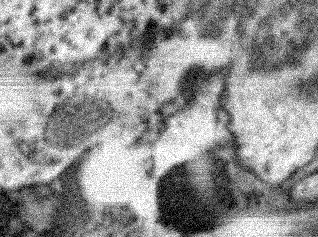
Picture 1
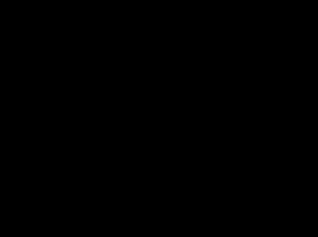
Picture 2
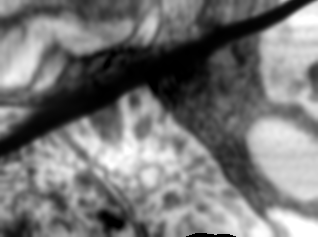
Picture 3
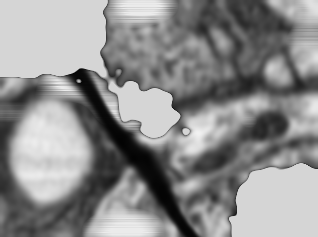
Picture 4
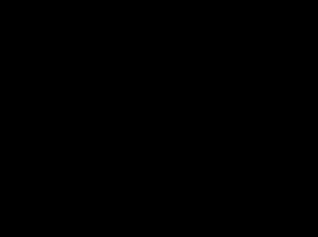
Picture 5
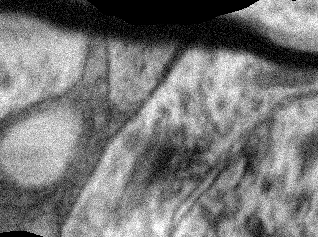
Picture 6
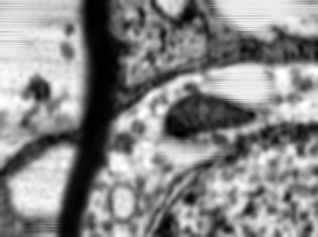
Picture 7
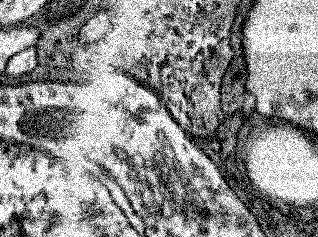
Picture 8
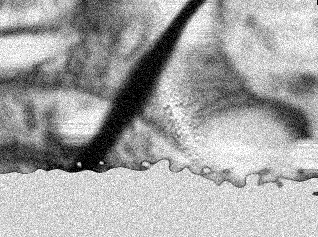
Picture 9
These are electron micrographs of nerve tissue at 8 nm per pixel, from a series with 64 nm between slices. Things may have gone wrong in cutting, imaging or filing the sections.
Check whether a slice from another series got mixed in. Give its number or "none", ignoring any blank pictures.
1

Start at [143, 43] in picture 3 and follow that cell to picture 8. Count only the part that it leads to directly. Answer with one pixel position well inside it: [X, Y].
[96, 26]

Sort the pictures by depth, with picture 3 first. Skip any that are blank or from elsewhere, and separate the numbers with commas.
3, 7, 9, 8, 6, 4

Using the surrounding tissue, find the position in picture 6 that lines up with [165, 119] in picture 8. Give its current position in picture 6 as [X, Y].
[159, 96]

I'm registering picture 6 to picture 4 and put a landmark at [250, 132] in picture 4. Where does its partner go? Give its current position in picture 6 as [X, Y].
[281, 79]

